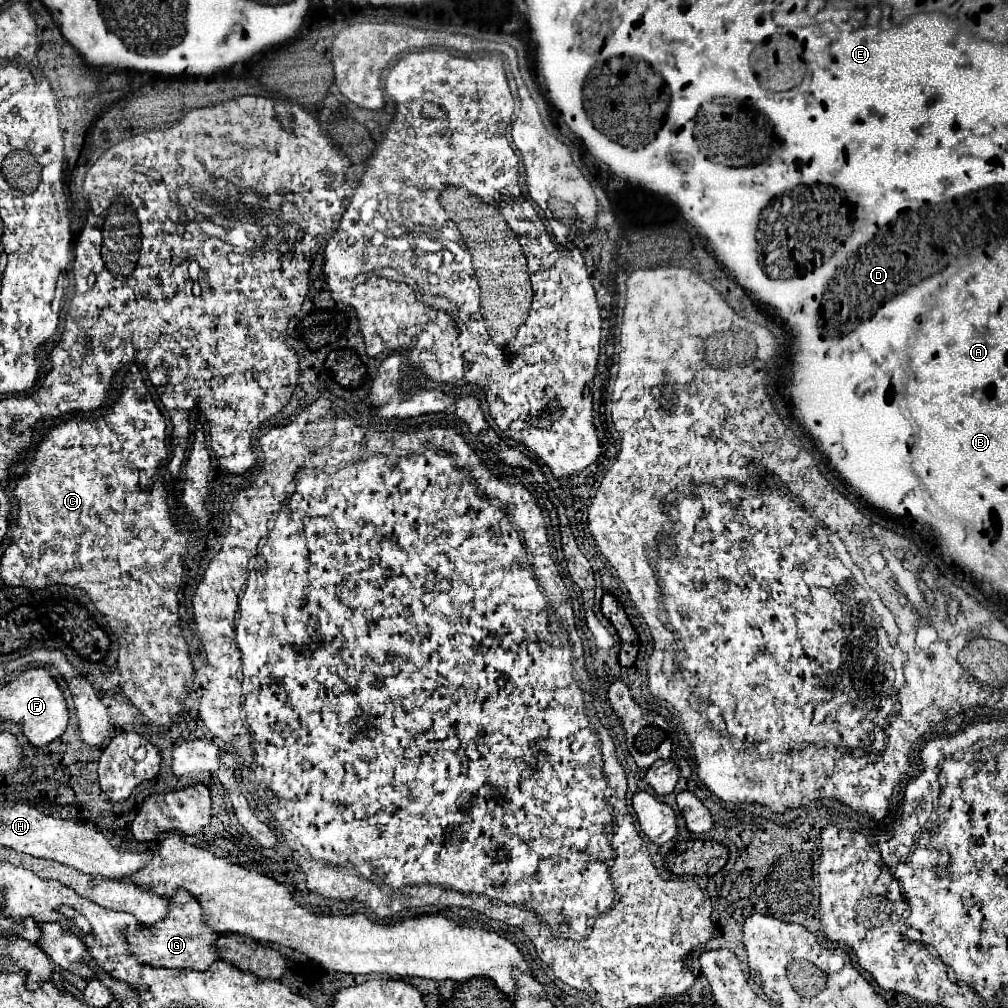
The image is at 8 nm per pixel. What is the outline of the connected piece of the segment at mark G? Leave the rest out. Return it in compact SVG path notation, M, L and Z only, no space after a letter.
M177 890L177 894L171 898L171 912L165 916L165 920L151 926L155 932L151 938L145 938L141 932L129 938L129 950L139 958L139 962L149 966L167 966L167 968L193 968L193 970L207 970L217 956L217 938L219 934L215 930L209 930L209 924L203 918L201 904L187 892Z

